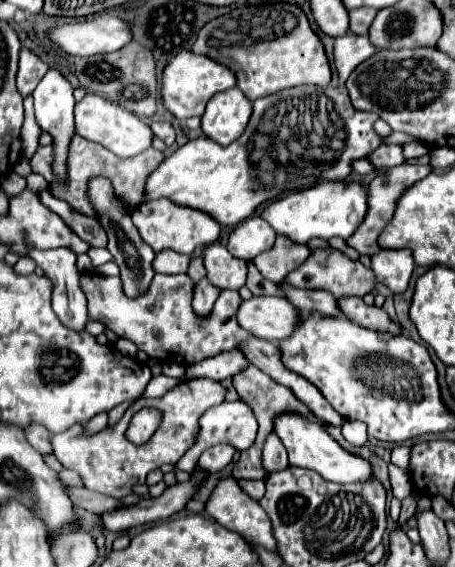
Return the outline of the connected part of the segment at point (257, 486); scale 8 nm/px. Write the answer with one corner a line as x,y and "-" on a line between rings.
238,480
240,488
250,494
254,500
258,500
265,493
265,483
263,480

